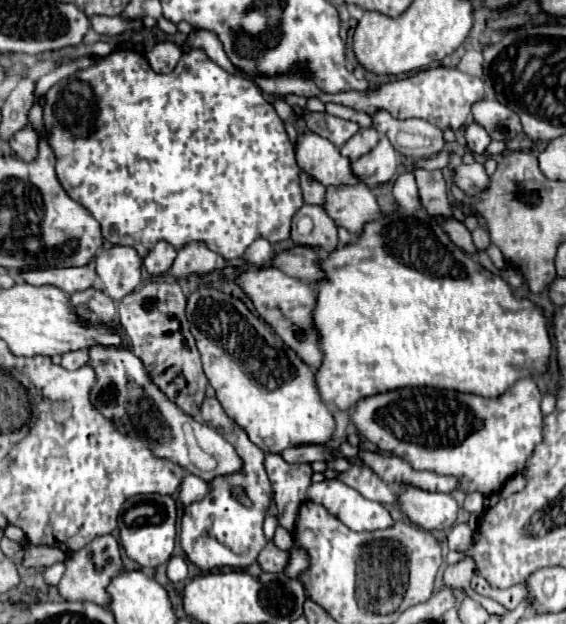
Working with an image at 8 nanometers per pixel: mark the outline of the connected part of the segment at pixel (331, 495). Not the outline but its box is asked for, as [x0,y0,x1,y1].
[308,479,394,531]

